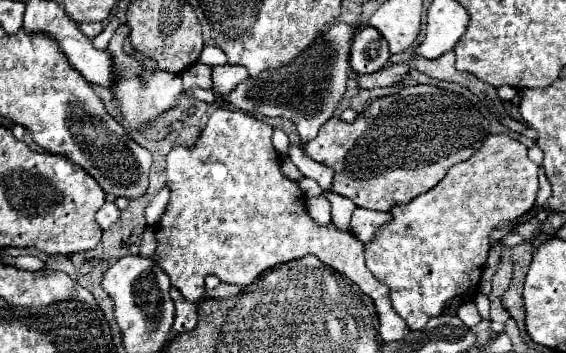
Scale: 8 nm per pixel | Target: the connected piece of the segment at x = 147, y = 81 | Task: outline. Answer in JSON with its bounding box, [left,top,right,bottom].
[108,23,184,129]

